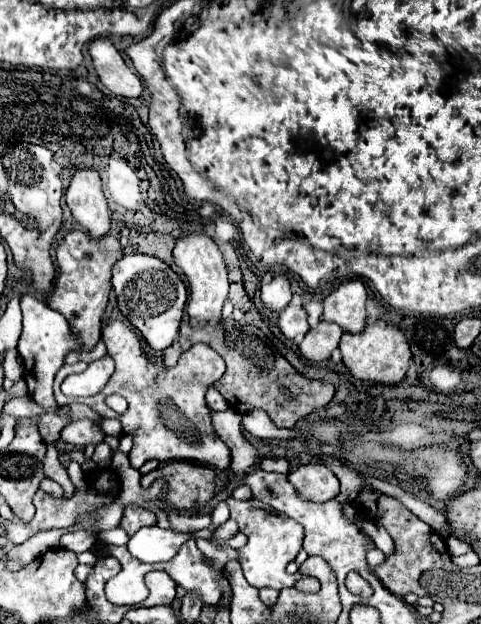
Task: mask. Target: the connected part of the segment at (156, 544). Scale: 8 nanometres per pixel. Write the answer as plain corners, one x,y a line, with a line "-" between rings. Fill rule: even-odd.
157,525
153,527
141,527
139,533
135,533
129,539
129,553
137,557
143,563
157,563
157,561
169,561
175,557
179,547
191,537
191,533
175,533
171,529
161,529

